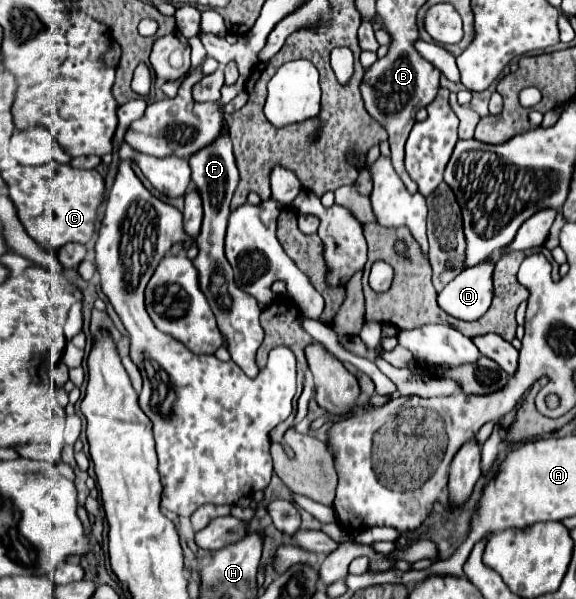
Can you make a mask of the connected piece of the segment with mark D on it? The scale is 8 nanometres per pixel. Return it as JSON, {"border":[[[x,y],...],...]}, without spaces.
{"border":[[[487,262],[465,270],[437,294],[437,306],[443,308],[443,312],[449,316],[457,316],[459,320],[481,318],[493,298],[491,274],[493,264]]]}

